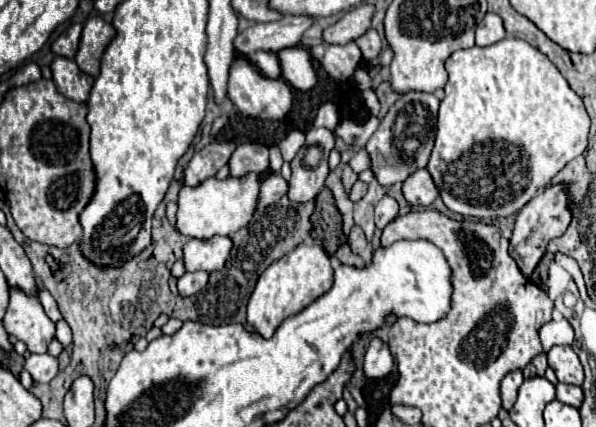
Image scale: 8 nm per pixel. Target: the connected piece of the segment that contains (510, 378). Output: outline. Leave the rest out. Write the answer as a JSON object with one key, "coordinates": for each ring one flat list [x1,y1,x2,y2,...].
{"coordinates":[[513,371,513,373,505,375,505,379,501,381,501,407,503,407,505,411,509,411,509,409,515,405,515,401,517,401,517,391,519,391,521,383,523,383,521,371]]}

